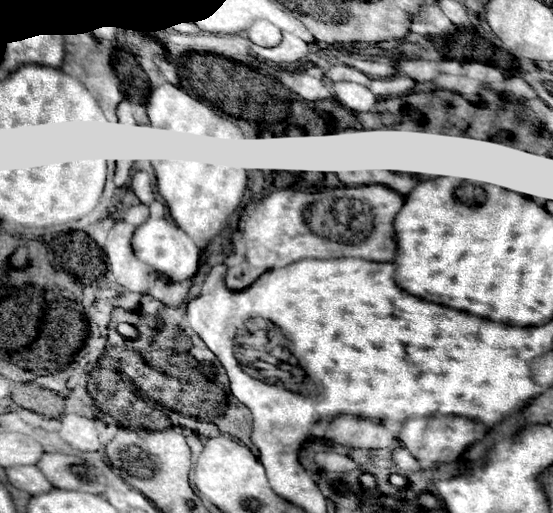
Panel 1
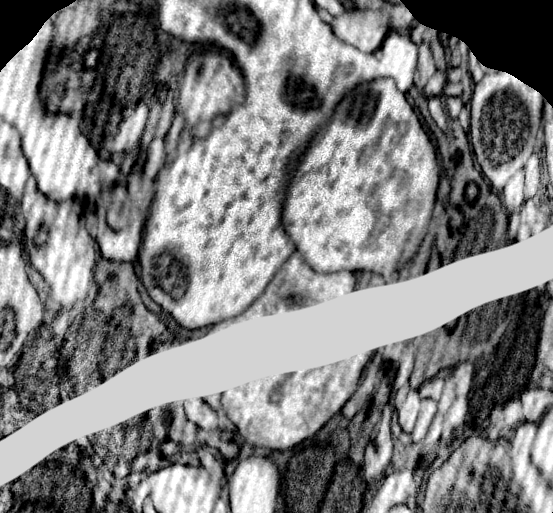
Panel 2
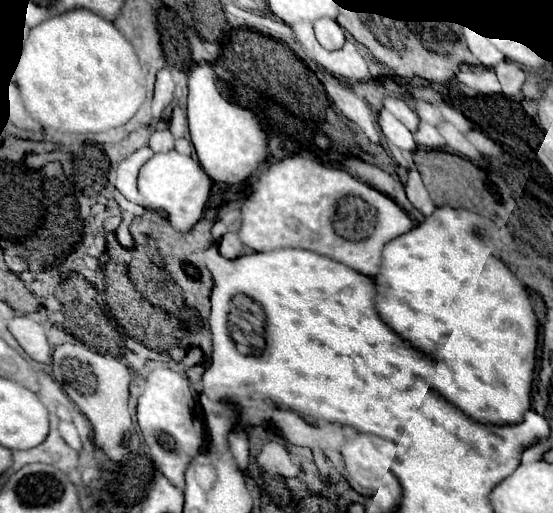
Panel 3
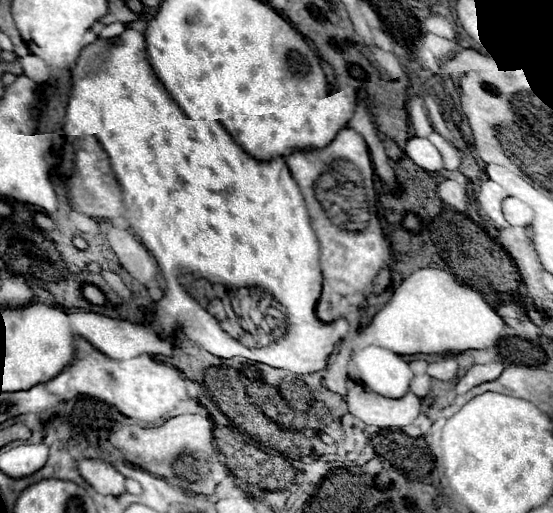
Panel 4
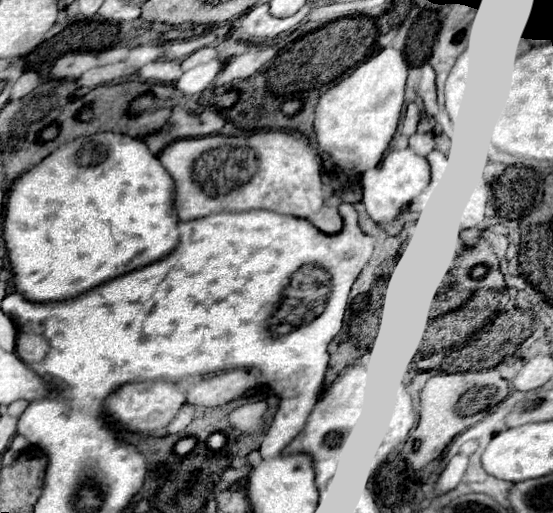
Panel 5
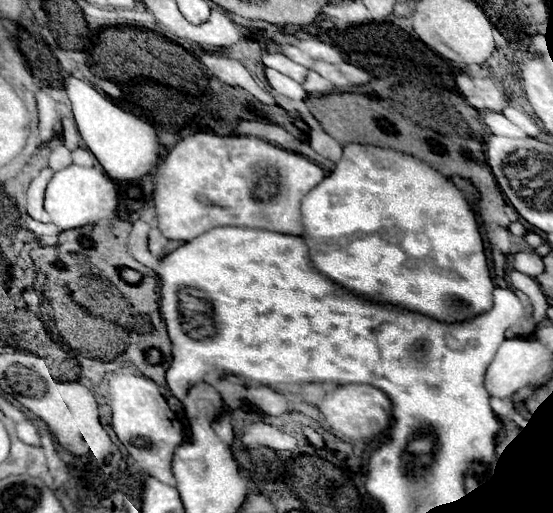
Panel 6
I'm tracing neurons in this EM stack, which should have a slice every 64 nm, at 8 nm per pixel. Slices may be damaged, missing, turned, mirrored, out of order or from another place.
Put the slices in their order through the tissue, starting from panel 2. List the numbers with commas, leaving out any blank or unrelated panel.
2, 6, 3, 5, 1, 4

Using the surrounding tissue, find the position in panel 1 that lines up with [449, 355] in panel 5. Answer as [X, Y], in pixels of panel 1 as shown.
[160, 414]

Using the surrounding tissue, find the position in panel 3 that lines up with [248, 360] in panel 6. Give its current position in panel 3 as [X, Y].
[284, 386]

